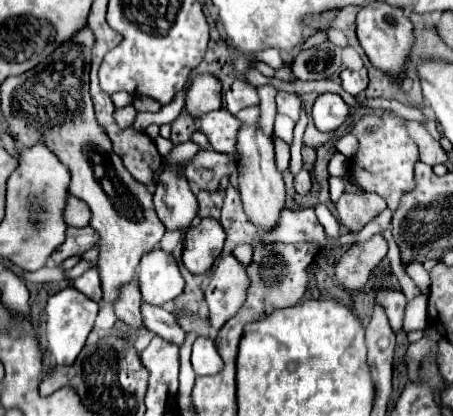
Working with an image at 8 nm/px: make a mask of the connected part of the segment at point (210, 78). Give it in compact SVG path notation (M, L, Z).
M198 75L186 95L186 111L198 119L200 115L220 109L222 107L222 93L220 81L214 75Z

